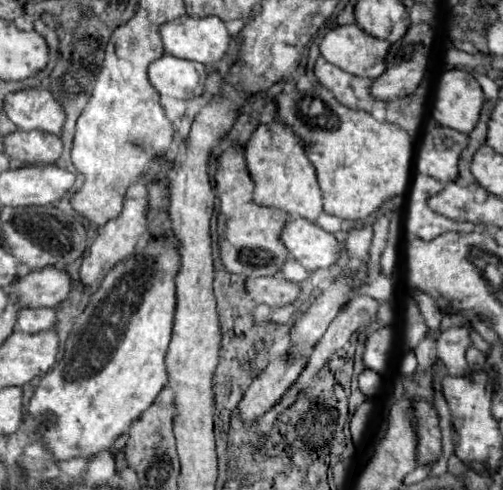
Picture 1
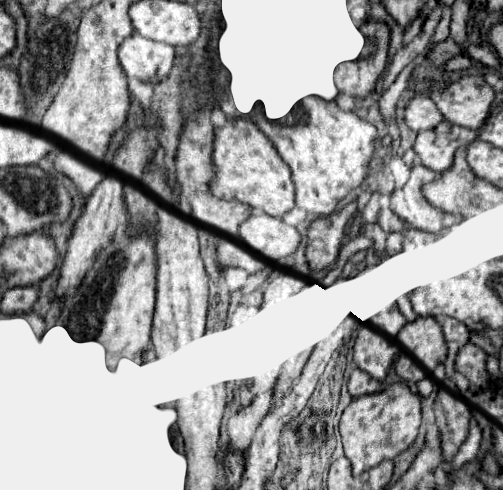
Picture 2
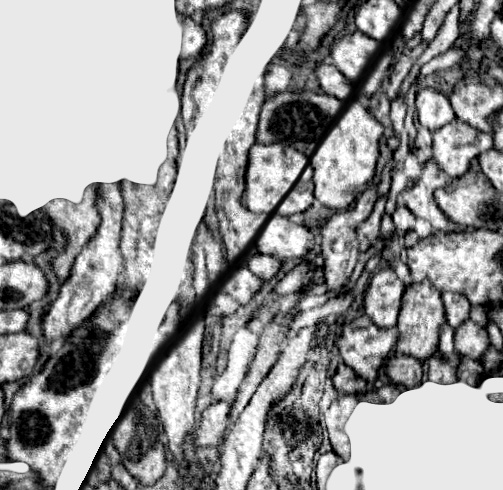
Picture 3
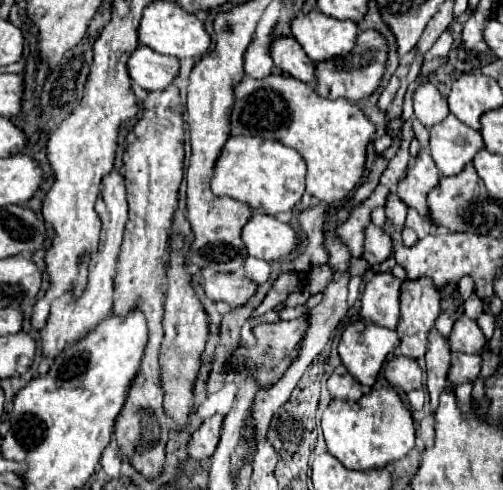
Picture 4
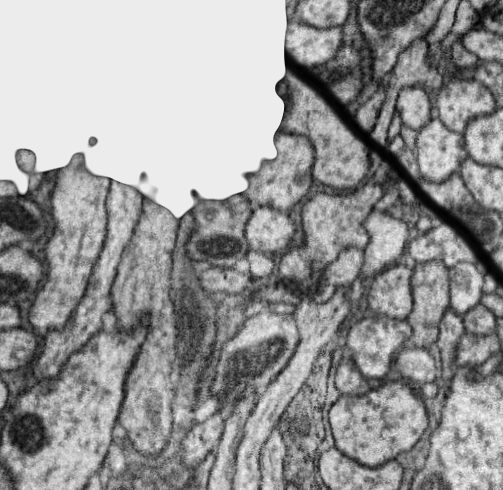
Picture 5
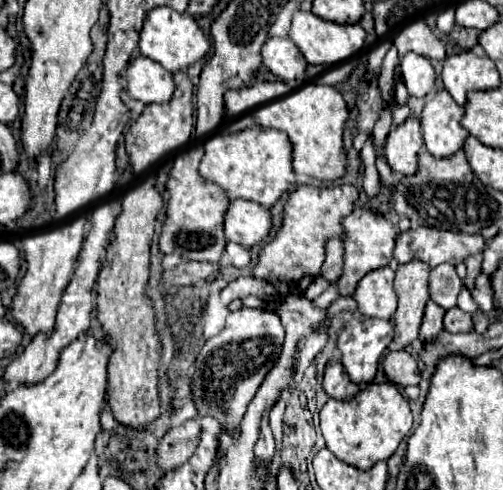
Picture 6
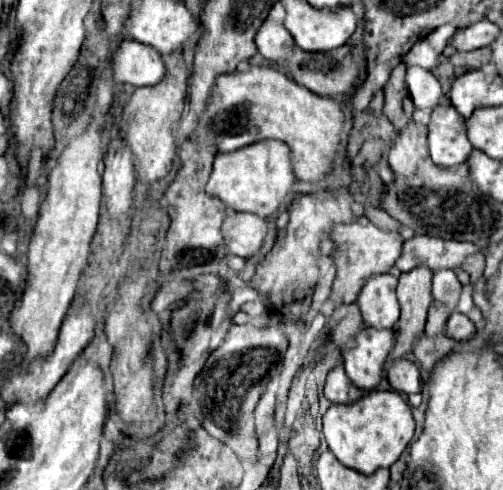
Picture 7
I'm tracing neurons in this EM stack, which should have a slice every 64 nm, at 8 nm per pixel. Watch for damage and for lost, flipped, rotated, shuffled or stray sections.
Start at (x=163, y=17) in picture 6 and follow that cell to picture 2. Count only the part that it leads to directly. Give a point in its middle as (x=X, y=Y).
(x=174, y=24)

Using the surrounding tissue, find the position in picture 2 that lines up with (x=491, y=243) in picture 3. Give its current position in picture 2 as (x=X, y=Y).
(x=490, y=269)

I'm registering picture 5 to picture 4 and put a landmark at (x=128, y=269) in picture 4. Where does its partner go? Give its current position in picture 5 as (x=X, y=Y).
(x=137, y=262)

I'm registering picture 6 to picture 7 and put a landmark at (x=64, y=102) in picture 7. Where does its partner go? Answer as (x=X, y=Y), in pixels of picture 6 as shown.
(x=71, y=118)

